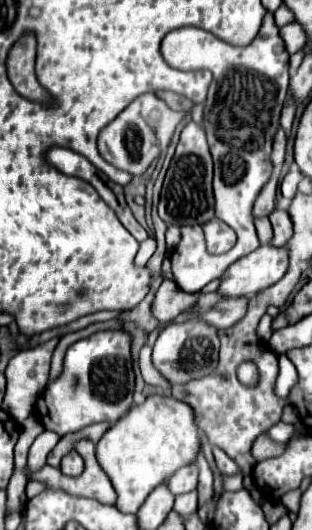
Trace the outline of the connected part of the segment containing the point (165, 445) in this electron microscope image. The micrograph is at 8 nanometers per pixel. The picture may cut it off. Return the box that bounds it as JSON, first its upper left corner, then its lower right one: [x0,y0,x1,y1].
[96,396,202,514]

